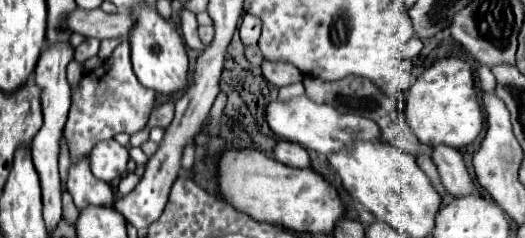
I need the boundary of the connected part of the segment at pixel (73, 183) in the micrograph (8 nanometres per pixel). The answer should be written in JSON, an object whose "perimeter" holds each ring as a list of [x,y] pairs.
{"perimeter":[[[84,155],[84,159],[78,159],[76,163],[70,163],[66,181],[68,193],[72,195],[78,209],[86,205],[112,205],[110,185],[96,179],[88,163],[88,155]]]}

